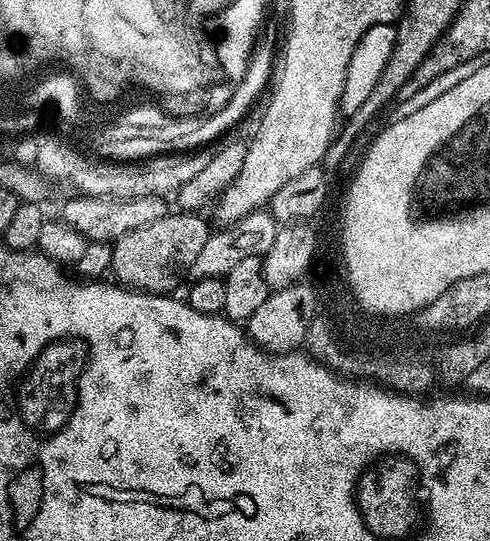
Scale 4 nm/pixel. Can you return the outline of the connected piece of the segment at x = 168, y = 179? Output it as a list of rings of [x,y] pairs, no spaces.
[[[60,139],[41,142],[36,157],[36,169],[54,183],[66,182],[78,195],[159,197],[176,195],[189,180],[207,164],[214,151],[209,148],[189,150],[185,153],[155,155],[136,162],[100,161],[80,150],[72,150]]]

